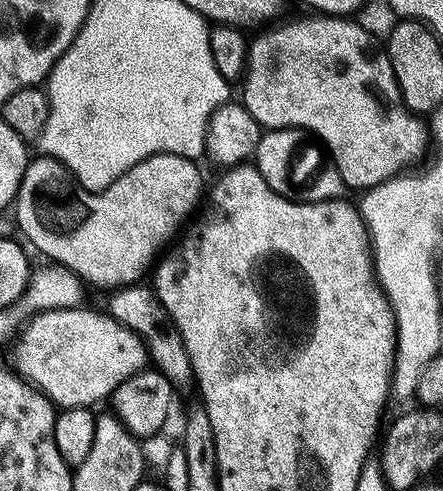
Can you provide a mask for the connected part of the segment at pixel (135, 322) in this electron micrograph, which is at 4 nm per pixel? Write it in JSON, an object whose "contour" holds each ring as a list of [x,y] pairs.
{"contour":[[[129,286],[126,288],[117,288],[111,293],[112,296],[106,305],[106,311],[109,316],[115,318],[119,324],[126,326],[136,336],[144,342],[147,355],[156,370],[163,375],[172,384],[173,389],[192,388],[194,377],[192,375],[192,363],[186,354],[182,338],[172,327],[168,315],[156,297],[155,291],[151,287]]]}

